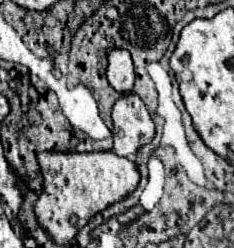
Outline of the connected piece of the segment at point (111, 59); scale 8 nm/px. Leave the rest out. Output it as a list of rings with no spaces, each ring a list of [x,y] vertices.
[[[112,50],[108,56],[108,70],[106,70],[108,82],[114,90],[120,94],[128,94],[134,84],[134,66],[132,58],[126,50]]]

